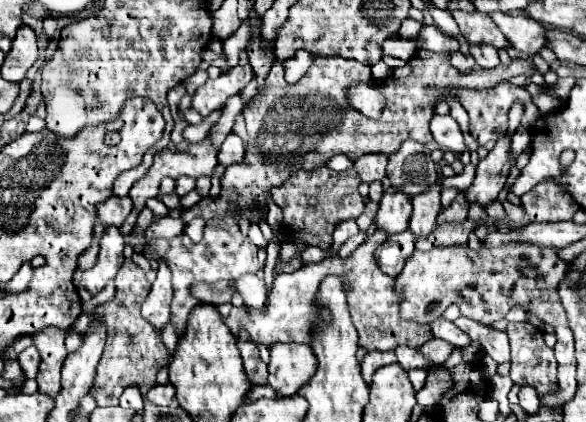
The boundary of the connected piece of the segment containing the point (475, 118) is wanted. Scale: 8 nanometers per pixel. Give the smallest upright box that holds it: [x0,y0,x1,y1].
[457,83,539,145]

